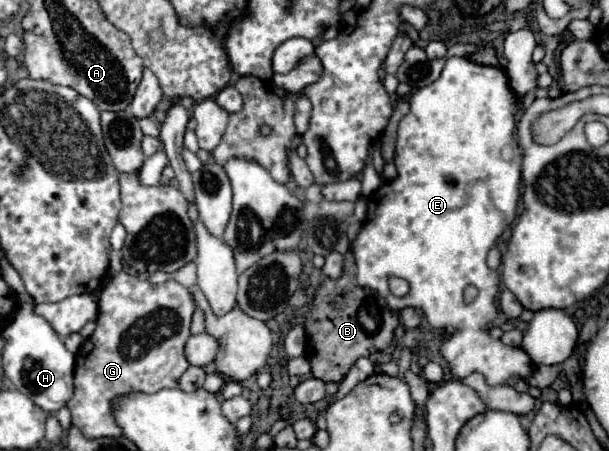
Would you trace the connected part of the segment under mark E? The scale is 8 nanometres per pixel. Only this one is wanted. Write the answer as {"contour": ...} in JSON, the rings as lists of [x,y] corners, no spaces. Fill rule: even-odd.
{"contour":[[[448,58],[440,78],[416,90],[408,102],[410,112],[398,126],[394,158],[398,176],[382,184],[368,198],[366,224],[352,242],[358,284],[376,290],[386,298],[392,310],[412,306],[426,316],[430,326],[452,328],[452,332],[456,332],[456,342],[442,342],[440,354],[448,362],[454,378],[460,380],[478,372],[490,386],[508,384],[514,376],[528,378],[534,370],[530,356],[522,348],[508,346],[488,334],[488,324],[498,316],[496,294],[500,292],[500,280],[498,272],[488,268],[486,254],[504,228],[514,222],[522,184],[522,148],[518,148],[514,140],[516,122],[512,114],[516,96],[502,68],[480,66],[468,58]],[[388,276],[404,278],[410,284],[410,292],[402,298],[390,294]],[[470,284],[478,288],[478,296],[466,304],[464,288]]]}

